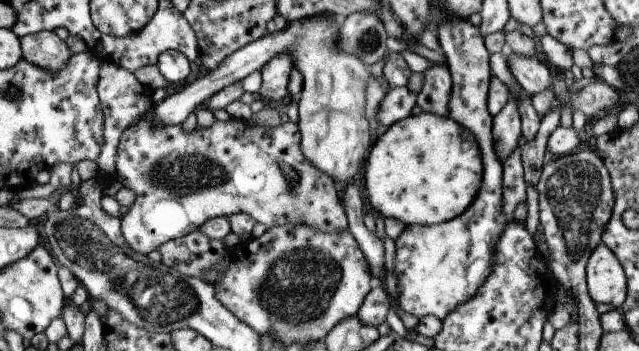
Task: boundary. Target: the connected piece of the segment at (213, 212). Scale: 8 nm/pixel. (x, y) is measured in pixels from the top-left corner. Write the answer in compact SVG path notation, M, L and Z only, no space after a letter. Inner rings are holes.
M149 110L145 113L143 119L139 119L135 125L129 125L129 127L121 133L116 150L116 182L119 186L131 189L133 193L135 193L135 201L133 201L133 204L129 205L128 208L123 209L119 217L121 237L123 237L124 245L128 246L131 251L135 251L137 255L146 256L149 252L157 250L163 243L166 243L166 241L188 235L198 230L198 228L209 219L218 216L227 218L229 215L239 213L249 215L254 223L264 225L265 228L273 228L281 225L307 225L307 227L313 227L313 229L323 231L323 233L341 233L341 231L348 230L346 216L342 210L340 189L329 175L321 173L319 169L313 169L313 165L301 155L299 141L300 134L298 126L295 123L291 123L291 121L281 123L277 125L277 127L262 127L249 125L247 122L239 119L229 119L229 121L223 122L215 120L207 129L196 126L191 133L185 133L185 131L181 129L181 125L171 125L171 127L159 127L159 125L155 125L155 129L153 129L153 110ZM281 165L291 167L291 169L297 173L297 181L295 181L293 187L291 187L291 185L287 183L287 179L283 177L283 173L281 173L281 169L279 169Z

